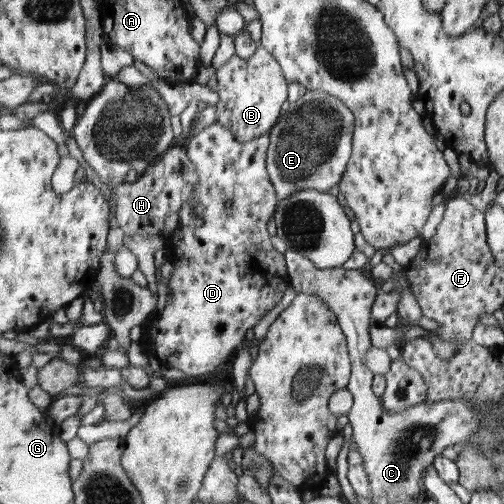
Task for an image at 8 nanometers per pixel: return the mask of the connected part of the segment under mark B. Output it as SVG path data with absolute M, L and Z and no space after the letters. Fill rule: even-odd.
M263 45L251 58L235 54L216 71L220 102L217 104L218 123L228 128L239 142L249 142L270 133L280 121L281 106L289 99L290 82L277 57Z

